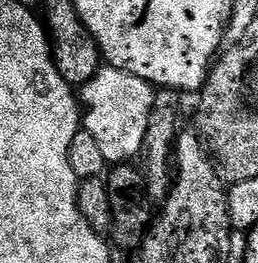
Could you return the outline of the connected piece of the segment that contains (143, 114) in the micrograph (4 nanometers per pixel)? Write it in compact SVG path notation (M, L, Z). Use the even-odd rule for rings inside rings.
M103 65L94 77L80 86L83 129L95 139L108 164L121 165L130 162L137 153L142 152L155 94L152 84L108 65Z

